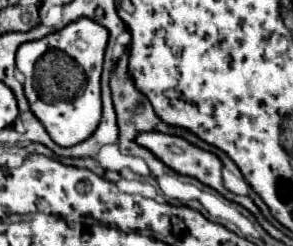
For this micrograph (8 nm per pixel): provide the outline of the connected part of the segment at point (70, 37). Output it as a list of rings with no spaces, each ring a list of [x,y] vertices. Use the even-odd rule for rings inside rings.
[[[79,18],[65,28],[17,50],[17,68],[25,74],[25,96],[31,112],[59,146],[75,146],[89,138],[101,120],[101,70],[109,32],[91,18]]]

